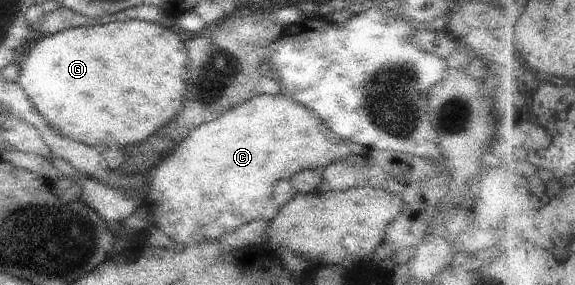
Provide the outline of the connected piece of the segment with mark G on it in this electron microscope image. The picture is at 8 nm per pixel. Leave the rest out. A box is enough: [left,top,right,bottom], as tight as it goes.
[16,20,191,148]

